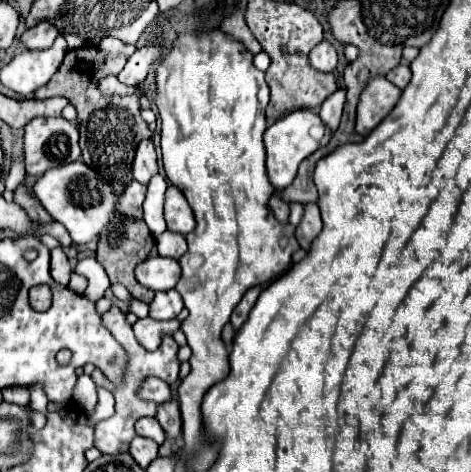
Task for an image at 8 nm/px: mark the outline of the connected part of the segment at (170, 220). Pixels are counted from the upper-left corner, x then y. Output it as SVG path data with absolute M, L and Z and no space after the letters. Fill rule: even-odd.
M169 185L167 193L165 193L165 221L167 221L167 229L187 235L195 229L195 217L193 211L185 199L185 195Z

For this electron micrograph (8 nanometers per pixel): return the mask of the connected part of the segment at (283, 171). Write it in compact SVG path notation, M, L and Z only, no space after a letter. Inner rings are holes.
M297 109L289 115L285 115L283 119L275 121L263 135L265 141L265 149L267 149L267 175L271 185L281 191L285 187L289 187L289 183L295 179L299 163L309 157L315 149L327 145L327 141L331 139L331 131L323 125L323 121L319 119L319 115L311 109ZM313 127L317 127L317 131L323 127L323 135L313 133Z

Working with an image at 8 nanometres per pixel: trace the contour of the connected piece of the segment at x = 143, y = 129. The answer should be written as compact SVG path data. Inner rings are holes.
M83 47L77 51L69 51L65 55L63 65L53 75L53 79L35 91L37 99L47 99L51 95L63 95L71 101L71 105L77 109L77 129L81 133L81 151L85 165L93 167L107 183L113 183L113 193L117 197L123 195L125 187L133 181L131 177L131 165L133 155L137 149L137 143L143 139L151 139L151 131L147 123L139 115L139 95L127 95L127 97L105 97L97 89L97 81L109 73L117 75L123 65L125 57L109 57L107 53L95 49L95 47Z

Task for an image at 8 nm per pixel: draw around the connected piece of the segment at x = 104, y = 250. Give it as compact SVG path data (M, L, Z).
M111 219L109 225L105 227L105 235L107 237L99 237L99 243L97 243L97 261L107 271L111 283L121 283L121 285L127 287L131 297L135 297L135 299L139 299L143 303L151 303L155 293L151 289L145 289L143 285L139 285L137 279L135 279L135 273L133 273L135 265L149 257L149 251L151 251L153 243L155 243L155 239L153 239L151 231L147 229L145 221L141 221L141 219L121 219L119 223L115 223Z

